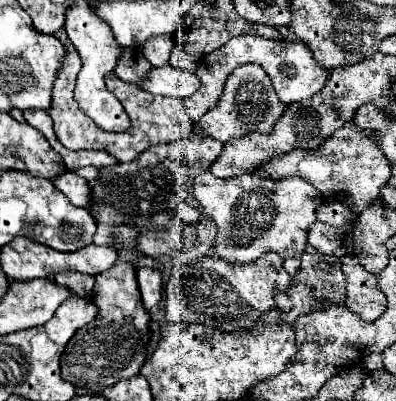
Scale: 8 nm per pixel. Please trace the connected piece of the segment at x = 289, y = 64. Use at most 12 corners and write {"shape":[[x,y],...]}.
{"shape":[[237,36],[199,60],[201,86],[183,100],[199,120],[227,76],[263,66],[283,104],[315,96],[329,70],[303,42]]}

